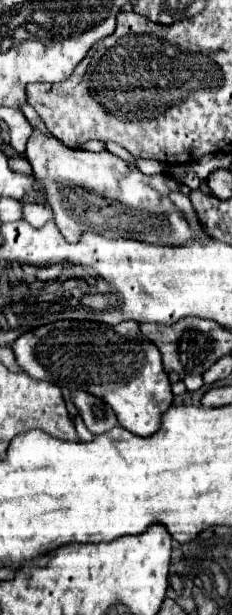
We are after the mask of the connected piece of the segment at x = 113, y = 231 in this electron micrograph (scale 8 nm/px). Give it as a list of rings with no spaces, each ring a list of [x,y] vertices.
[[[32,127],[32,135],[26,143],[26,159],[34,169],[34,177],[44,181],[54,221],[68,241],[78,241],[78,233],[96,231],[106,237],[182,245],[192,235],[186,217],[168,201],[168,191],[178,189],[170,175],[130,171],[120,157],[108,151],[72,151],[52,135],[44,135],[38,127]]]

